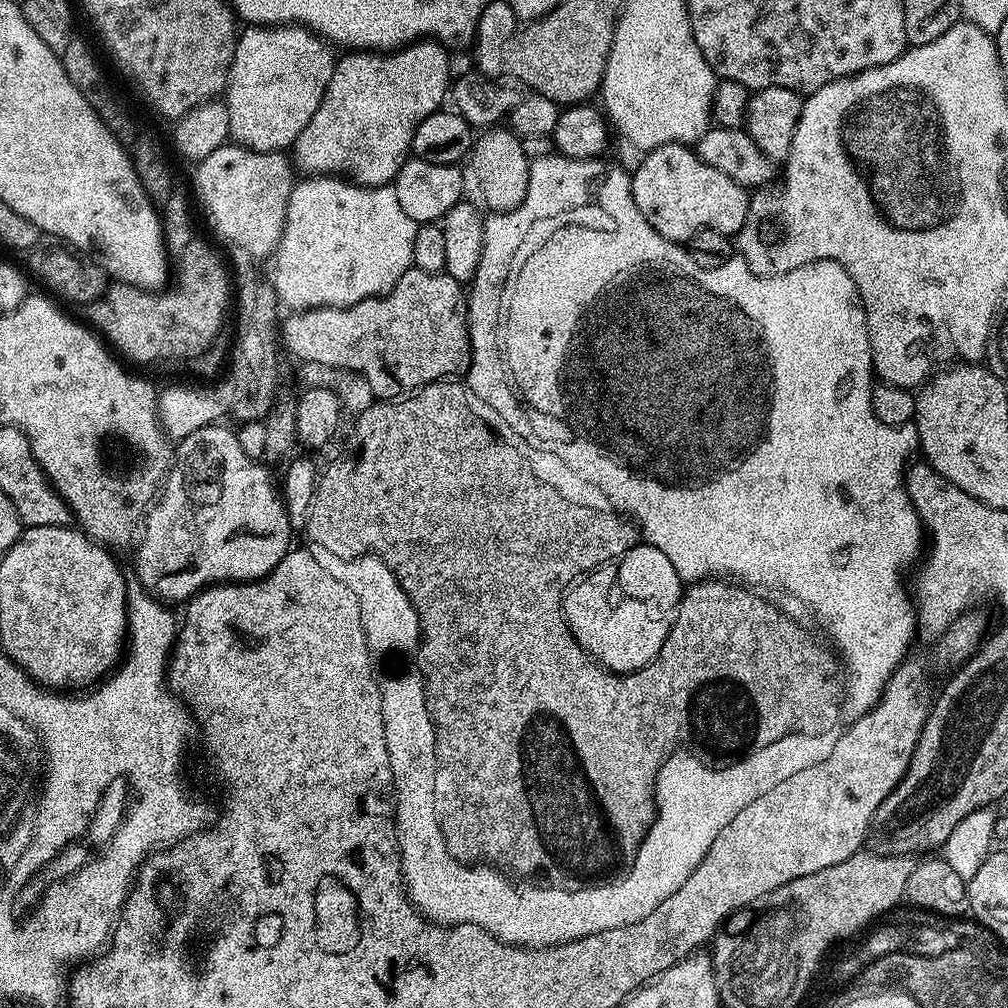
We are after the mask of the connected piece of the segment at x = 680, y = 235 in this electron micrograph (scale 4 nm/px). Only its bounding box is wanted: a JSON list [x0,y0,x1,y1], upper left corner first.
[631,144,749,242]

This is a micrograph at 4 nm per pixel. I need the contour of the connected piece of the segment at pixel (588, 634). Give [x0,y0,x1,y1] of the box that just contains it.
[561,564,671,675]

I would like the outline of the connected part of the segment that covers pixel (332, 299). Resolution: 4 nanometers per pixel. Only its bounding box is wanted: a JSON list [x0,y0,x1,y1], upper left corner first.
[270,174,418,310]

